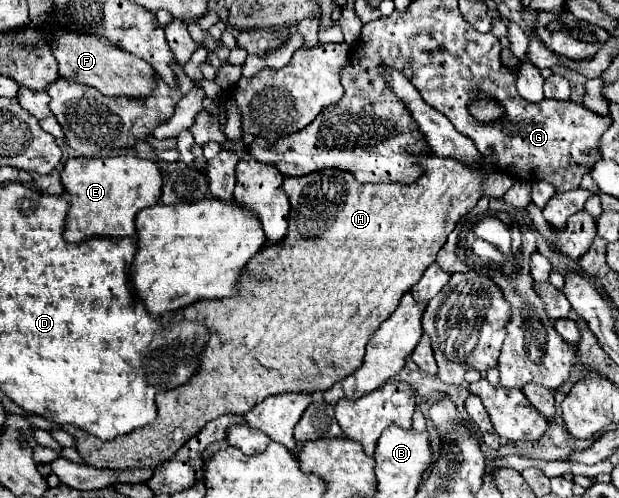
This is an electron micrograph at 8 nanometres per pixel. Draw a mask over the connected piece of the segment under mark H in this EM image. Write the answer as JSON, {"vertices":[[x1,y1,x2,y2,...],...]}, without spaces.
{"vertices":[[418,154,414,160,424,168,424,176,406,186,396,182,360,184,352,172,340,168,284,178,284,190,292,206,288,234,276,244,266,244,258,258,248,262,248,270,244,270,244,278,240,278,242,292,238,296,200,300,180,310,180,318,204,316,210,328,210,342,202,352,200,374,196,374,192,382,156,396,158,418,152,424,110,442,90,440,90,434,84,434,84,430,64,424,62,430,78,440,76,448,86,464,112,470,146,466,154,470,160,462,172,458,188,438,196,436,210,420,222,414,242,416,272,394,320,394,360,368,372,332,396,310,400,298,436,260,438,250,458,220,482,198,482,186,490,176,488,172,498,170,488,158,484,158,482,164,466,164,456,158]]}

